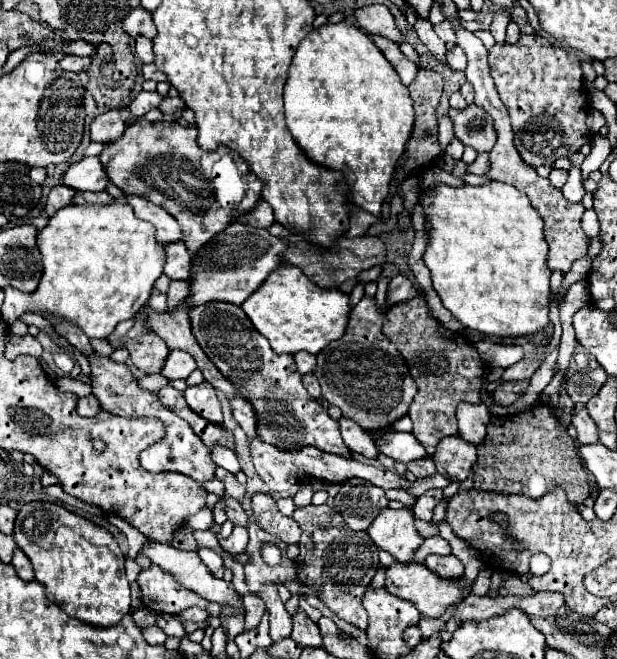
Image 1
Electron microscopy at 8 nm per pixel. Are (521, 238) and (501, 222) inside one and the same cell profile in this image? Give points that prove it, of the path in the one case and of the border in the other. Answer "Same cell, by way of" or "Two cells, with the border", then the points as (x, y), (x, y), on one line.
Same cell, by way of (501, 234)

